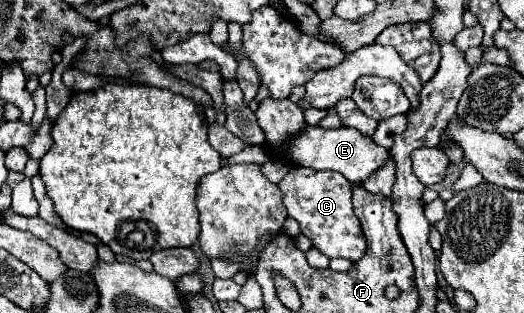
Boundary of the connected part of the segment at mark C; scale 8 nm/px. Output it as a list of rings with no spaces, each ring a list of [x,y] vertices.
[[[293,166],[289,174],[279,182],[283,192],[283,204],[291,218],[301,226],[301,234],[313,240],[313,248],[329,258],[345,258],[357,262],[363,258],[367,244],[361,232],[361,224],[351,208],[351,184],[339,172],[315,172],[311,168]]]

